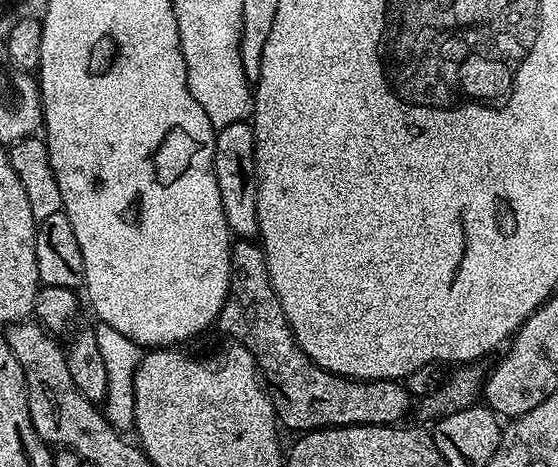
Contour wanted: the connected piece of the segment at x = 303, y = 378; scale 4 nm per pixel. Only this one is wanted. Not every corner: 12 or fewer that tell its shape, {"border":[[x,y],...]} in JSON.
{"border":[[253,241],[229,248],[219,327],[282,428],[397,425],[409,391],[344,379],[298,345]]}

